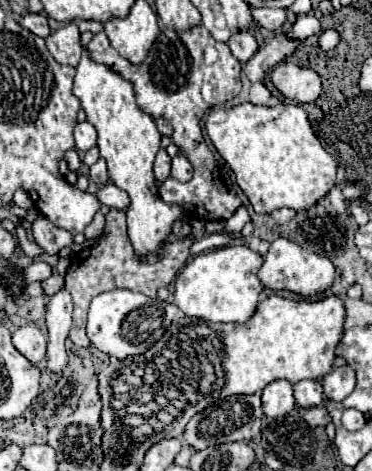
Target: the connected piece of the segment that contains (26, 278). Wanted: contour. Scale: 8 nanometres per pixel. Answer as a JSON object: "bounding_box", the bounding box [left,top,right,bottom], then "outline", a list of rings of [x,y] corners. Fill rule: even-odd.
{"bounding_box":[22,261,52,285],"outline":[[[37,261],[22,272],[23,282],[26,285],[37,281],[44,281],[52,274],[51,267],[44,261]]]}

